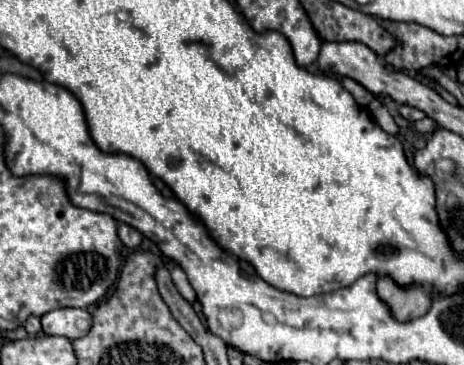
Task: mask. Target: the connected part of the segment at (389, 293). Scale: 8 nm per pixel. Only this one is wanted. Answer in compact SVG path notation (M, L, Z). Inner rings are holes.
M380 277L376 283L376 291L380 301L384 301L390 307L392 317L402 323L422 317L430 309L430 303L432 303L424 287L404 289L396 285L390 277Z

